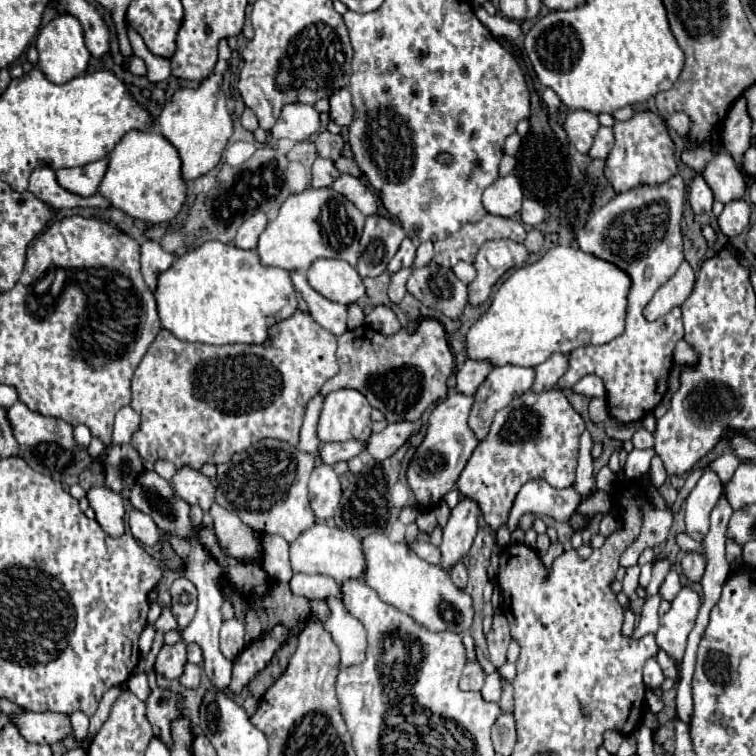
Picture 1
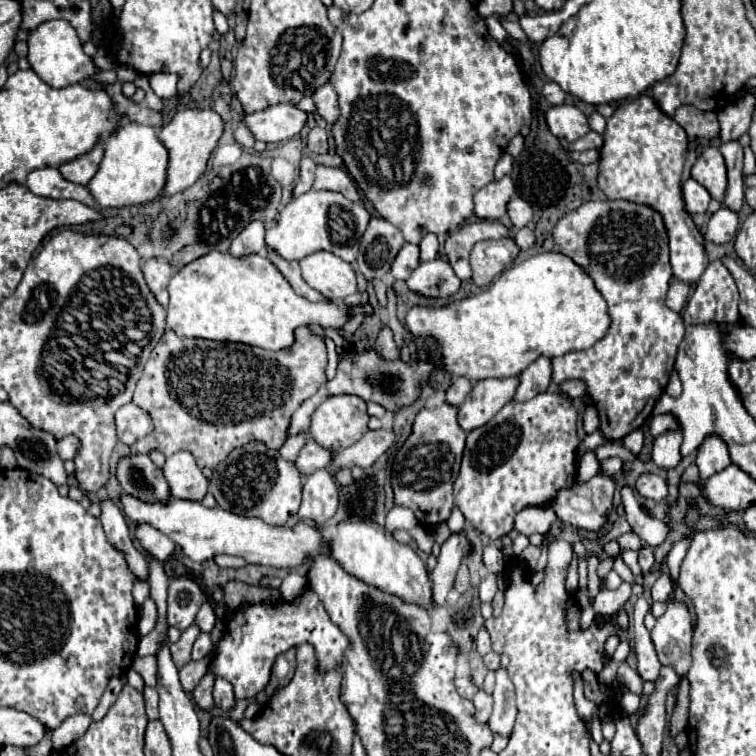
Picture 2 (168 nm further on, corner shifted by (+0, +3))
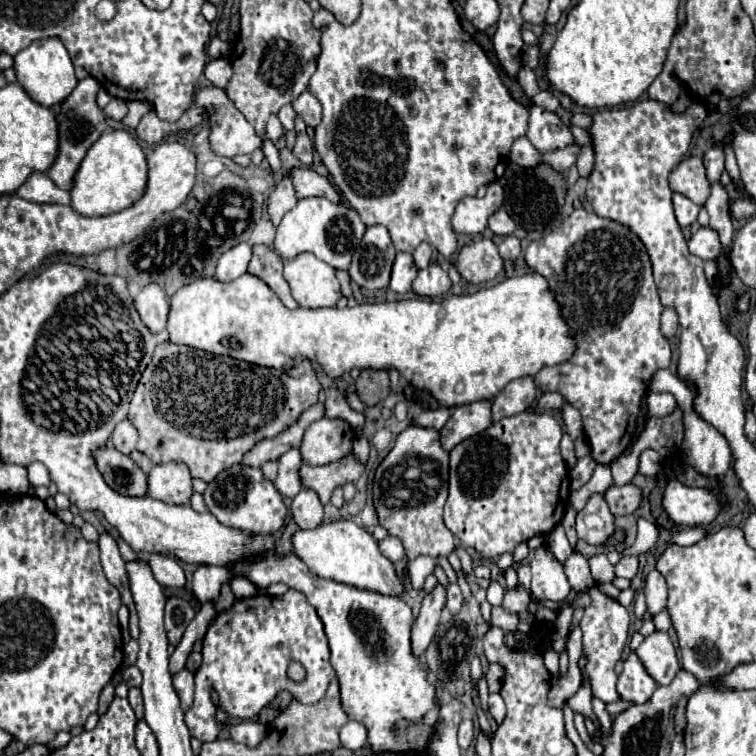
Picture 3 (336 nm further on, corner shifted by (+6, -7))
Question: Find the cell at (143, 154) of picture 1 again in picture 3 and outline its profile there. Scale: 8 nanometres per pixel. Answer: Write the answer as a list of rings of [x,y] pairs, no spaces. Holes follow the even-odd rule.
[[[127,130],[103,134],[83,158],[71,188],[71,208],[83,216],[107,216],[133,206],[147,188],[147,160]]]

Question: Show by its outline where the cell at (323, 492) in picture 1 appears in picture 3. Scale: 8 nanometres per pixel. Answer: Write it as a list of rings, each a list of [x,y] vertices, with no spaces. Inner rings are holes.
[[[303,488],[295,498],[293,498],[293,504],[291,504],[291,514],[293,514],[293,520],[297,522],[299,528],[317,528],[319,524],[323,524],[325,520],[325,510],[323,510],[323,504],[317,496],[317,492],[309,490],[309,488]]]

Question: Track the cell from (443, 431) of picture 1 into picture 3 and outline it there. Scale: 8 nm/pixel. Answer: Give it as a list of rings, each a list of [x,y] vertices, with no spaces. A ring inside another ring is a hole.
[[[411,424],[397,436],[393,450],[375,470],[373,502],[379,514],[379,524],[403,542],[409,560],[419,554],[431,558],[447,556],[453,550],[453,534],[443,524],[447,472],[449,452],[439,442],[439,430],[417,424]]]

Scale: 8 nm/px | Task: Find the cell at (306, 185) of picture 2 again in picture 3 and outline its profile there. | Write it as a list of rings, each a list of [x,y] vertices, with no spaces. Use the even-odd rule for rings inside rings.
[[[291,174],[285,176],[277,186],[275,190],[271,192],[269,196],[269,214],[271,214],[271,220],[273,224],[279,224],[281,218],[297,204],[297,196],[295,196],[295,188],[293,188],[293,178]]]

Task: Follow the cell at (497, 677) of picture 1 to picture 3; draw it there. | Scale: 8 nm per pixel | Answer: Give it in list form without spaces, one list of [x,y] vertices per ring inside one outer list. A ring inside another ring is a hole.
[[[467,718],[459,726],[459,746],[469,748],[473,744],[473,740],[475,740],[475,724],[471,718]]]

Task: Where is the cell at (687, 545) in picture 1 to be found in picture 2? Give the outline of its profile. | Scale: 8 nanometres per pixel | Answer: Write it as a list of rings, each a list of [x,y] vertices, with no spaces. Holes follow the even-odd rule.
[[[629,486],[623,488],[623,490],[621,490],[621,496],[623,496],[623,506],[625,506],[625,516],[627,516],[627,522],[631,524],[633,532],[635,532],[641,540],[645,540],[649,546],[653,546],[653,548],[659,546],[659,544],[665,540],[667,532],[669,532],[667,524],[661,522],[661,520],[655,520],[655,518],[647,516],[647,514],[639,508],[633,488],[629,488]]]

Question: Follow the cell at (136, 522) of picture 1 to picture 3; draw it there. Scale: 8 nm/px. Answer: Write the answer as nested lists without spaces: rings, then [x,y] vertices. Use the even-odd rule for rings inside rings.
[[[149,554],[147,558],[151,572],[155,576],[155,580],[161,586],[185,586],[185,574],[183,568],[179,566],[179,562],[171,556],[165,554]]]

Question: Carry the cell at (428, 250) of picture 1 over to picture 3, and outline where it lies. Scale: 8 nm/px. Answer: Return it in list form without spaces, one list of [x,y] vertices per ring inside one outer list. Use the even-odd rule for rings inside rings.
[[[421,242],[413,252],[417,268],[427,268],[431,264],[431,246],[427,242]]]

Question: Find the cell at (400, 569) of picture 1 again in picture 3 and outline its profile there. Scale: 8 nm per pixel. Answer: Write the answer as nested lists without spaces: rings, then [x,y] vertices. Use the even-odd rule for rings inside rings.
[[[337,520],[323,522],[313,530],[297,530],[293,536],[293,546],[295,554],[309,566],[313,574],[321,578],[329,578],[361,590],[379,592],[385,596],[401,596],[405,592],[403,578],[397,574],[393,562],[381,554],[377,540],[355,522]]]

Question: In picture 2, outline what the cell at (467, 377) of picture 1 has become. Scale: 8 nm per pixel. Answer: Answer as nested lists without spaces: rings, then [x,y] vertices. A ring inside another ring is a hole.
[[[455,376],[453,378],[453,384],[449,386],[449,390],[447,390],[447,404],[451,404],[451,406],[459,406],[463,400],[465,400],[465,396],[471,392],[471,388],[473,388],[473,384],[467,380],[467,378],[463,378],[463,376]]]

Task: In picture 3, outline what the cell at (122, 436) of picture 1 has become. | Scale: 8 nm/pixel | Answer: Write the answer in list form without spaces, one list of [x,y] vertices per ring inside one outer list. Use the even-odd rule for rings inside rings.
[[[123,420],[115,426],[115,432],[113,432],[113,446],[123,452],[123,454],[131,454],[135,450],[135,444],[137,444],[137,438],[139,438],[139,430],[129,422],[129,420]]]

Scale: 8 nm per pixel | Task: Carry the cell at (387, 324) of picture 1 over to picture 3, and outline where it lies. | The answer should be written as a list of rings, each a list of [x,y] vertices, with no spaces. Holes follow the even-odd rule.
[[[365,368],[365,370],[361,370],[361,374],[355,382],[355,388],[357,388],[359,398],[367,406],[375,406],[377,402],[385,400],[389,394],[389,374],[387,374],[387,370]]]

